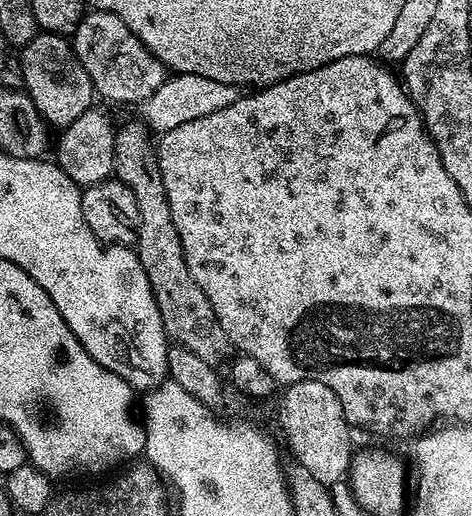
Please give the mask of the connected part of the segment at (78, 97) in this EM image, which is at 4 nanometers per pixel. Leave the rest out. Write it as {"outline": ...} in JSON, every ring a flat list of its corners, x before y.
{"outline":[[41,31,33,40,20,48,21,79,23,90,35,101,35,109,49,124,50,128,63,129,79,117,88,107,94,106,95,92,91,77,87,77,87,69,77,60,72,42,64,35,53,35,49,31]]}

